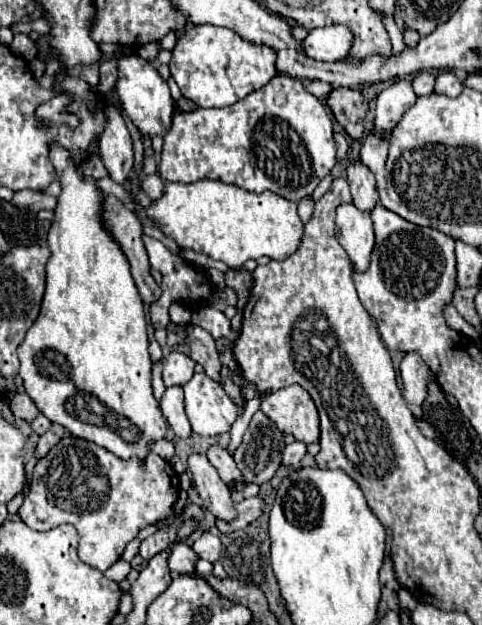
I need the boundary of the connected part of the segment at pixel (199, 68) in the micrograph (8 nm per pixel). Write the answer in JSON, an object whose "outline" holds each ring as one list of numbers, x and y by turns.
{"outline":[[192,25,172,51,170,73,182,95,192,99,198,107,228,107,278,75,276,51,266,45,244,41,236,31,226,27]]}

